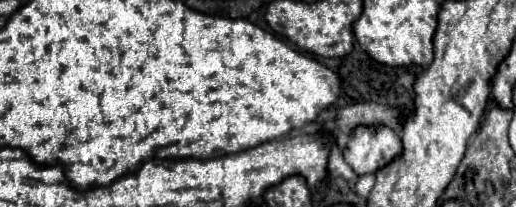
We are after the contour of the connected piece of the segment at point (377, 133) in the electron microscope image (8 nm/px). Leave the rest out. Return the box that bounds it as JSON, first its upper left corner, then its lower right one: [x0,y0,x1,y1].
[344,127,400,175]

